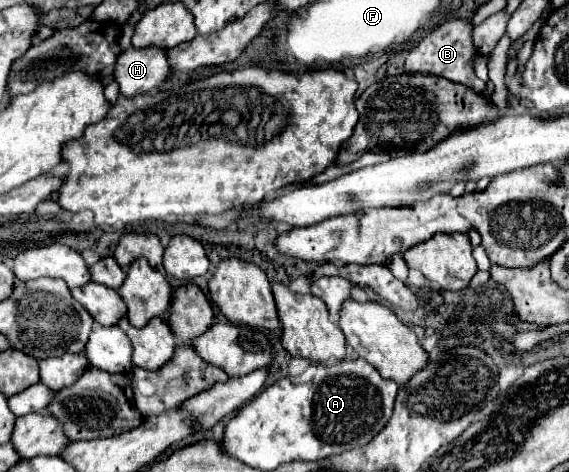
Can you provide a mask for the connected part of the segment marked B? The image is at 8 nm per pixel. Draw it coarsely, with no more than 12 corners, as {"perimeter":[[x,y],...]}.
{"perimeter":[[447,20],[405,58],[405,72],[435,74],[475,92],[473,24]]}

